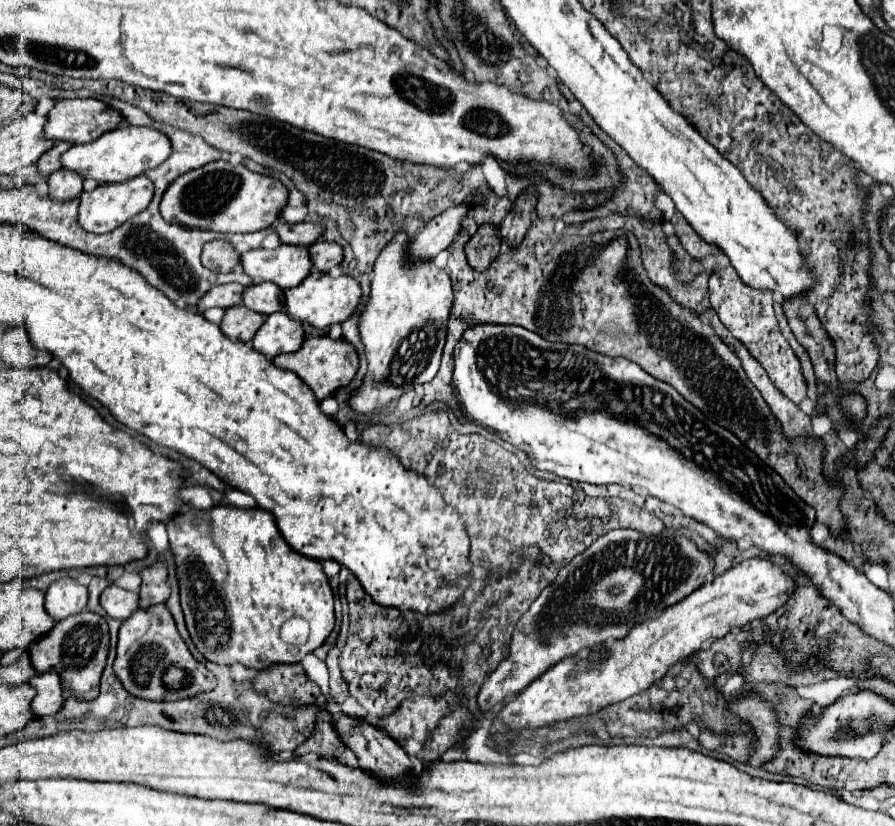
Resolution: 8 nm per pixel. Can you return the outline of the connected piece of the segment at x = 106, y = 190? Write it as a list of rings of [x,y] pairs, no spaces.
[[[137,176],[121,184],[99,184],[93,192],[83,192],[81,194],[81,204],[79,204],[79,224],[93,234],[107,234],[121,226],[125,220],[131,216],[143,212],[151,198],[153,198],[153,182],[147,176]]]

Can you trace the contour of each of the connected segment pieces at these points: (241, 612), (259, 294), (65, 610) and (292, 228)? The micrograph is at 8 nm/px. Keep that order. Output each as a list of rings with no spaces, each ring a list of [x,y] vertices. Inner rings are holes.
[[[215,506],[201,512],[185,510],[167,522],[171,552],[177,562],[181,606],[187,630],[195,648],[209,662],[221,666],[239,662],[255,670],[265,670],[271,664],[295,664],[317,650],[335,626],[333,592],[321,562],[295,552],[283,540],[277,524],[273,522],[273,516],[261,508],[241,510],[233,506]],[[293,616],[301,616],[309,622],[309,640],[305,646],[289,646],[279,636],[281,624]]]
[[[253,284],[245,290],[243,304],[263,316],[285,312],[285,292],[275,284]]]
[[[69,576],[53,582],[45,594],[45,610],[55,622],[79,614],[81,610],[85,610],[85,606],[87,588]]]
[[[301,222],[301,224],[277,224],[275,230],[283,244],[311,246],[311,244],[315,244],[315,240],[323,238],[325,226],[315,224],[315,222]]]

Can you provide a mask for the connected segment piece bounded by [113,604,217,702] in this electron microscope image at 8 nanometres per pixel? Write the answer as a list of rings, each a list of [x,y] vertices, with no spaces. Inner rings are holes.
[[[157,604],[155,608],[147,608],[147,610],[137,610],[129,620],[123,622],[123,626],[119,628],[117,658],[115,658],[113,670],[131,696],[137,696],[143,700],[155,700],[155,702],[191,698],[203,692],[211,692],[217,686],[217,678],[205,668],[205,664],[199,664],[187,650],[183,638],[175,628],[175,620],[167,612],[165,604]],[[171,666],[185,670],[185,674],[189,676],[189,686],[181,690],[165,688],[163,674]]]

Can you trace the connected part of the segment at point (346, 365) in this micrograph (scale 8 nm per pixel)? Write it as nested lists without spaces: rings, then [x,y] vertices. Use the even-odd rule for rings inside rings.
[[[315,336],[315,338],[307,338],[301,346],[301,350],[297,350],[295,354],[279,354],[275,356],[273,364],[281,370],[291,370],[295,372],[315,394],[317,400],[325,400],[329,398],[337,388],[347,386],[357,370],[359,370],[359,356],[355,352],[355,348],[349,342],[341,342],[341,340],[331,340],[329,336]]]

